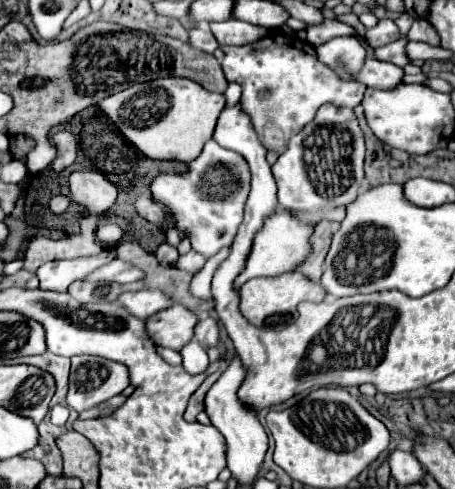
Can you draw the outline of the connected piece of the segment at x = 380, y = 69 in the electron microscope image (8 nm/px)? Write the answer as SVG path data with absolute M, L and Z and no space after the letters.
M366 57L362 69L356 73L356 81L364 83L366 87L374 87L374 89L388 89L388 87L396 87L396 83L402 83L404 71L392 63L386 61L378 61L374 57Z

